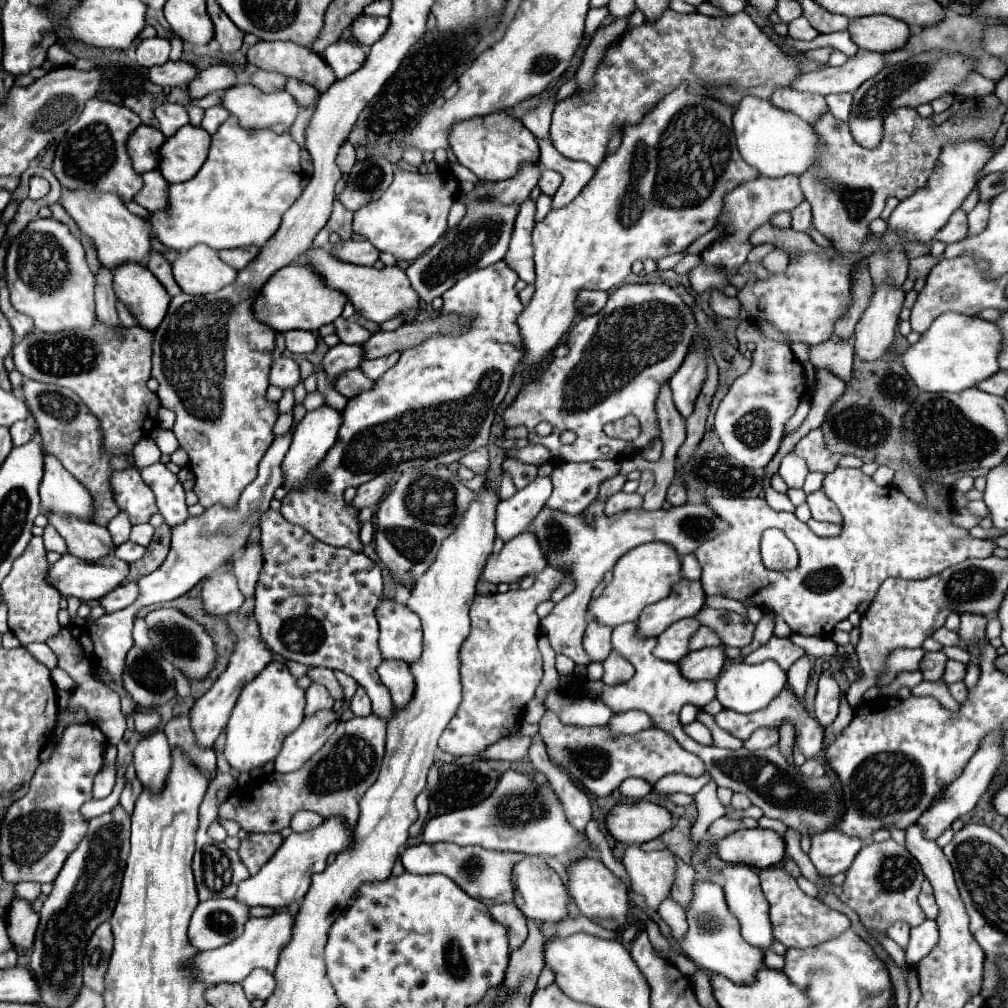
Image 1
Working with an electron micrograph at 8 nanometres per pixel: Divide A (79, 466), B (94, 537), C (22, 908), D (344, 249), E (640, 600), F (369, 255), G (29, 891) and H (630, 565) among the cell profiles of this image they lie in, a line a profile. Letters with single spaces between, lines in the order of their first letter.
A
B
C
D F
E H
G

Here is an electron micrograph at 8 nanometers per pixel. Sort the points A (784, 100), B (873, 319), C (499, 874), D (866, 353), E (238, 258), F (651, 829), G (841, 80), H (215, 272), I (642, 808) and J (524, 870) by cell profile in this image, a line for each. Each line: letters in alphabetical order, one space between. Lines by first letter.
A
B D
C
E
F I
G
H
J

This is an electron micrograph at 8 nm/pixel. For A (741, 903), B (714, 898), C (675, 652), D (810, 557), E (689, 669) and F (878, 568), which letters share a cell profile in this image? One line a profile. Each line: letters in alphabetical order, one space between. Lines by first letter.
A
B
C
D F
E

